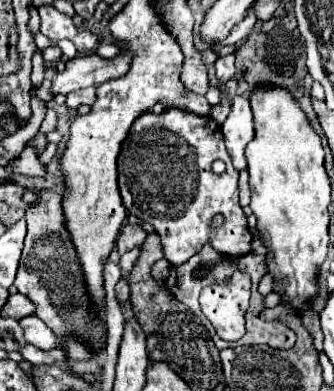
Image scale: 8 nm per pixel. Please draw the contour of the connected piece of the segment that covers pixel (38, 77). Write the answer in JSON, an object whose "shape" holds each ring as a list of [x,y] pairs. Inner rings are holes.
{"shape":[[[40,51],[36,53],[32,65],[34,65],[32,67],[32,85],[34,85],[34,89],[38,89],[44,81],[44,65],[42,65],[42,53]]]}

